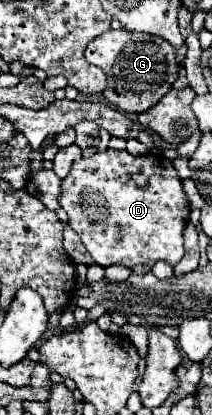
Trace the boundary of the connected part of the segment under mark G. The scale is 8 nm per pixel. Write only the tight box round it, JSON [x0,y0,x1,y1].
[86,27,180,115]

